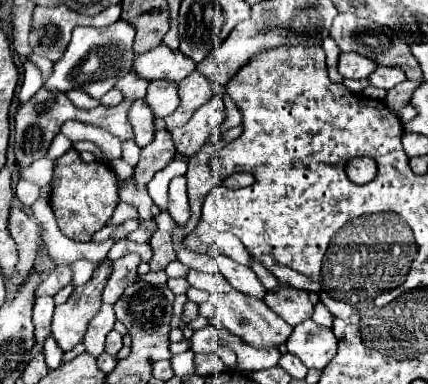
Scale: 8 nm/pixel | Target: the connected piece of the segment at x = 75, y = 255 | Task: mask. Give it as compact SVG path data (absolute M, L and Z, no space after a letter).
M42 197L36 199L36 203L32 205L32 213L40 223L42 241L44 241L44 245L56 265L70 265L78 259L96 261L96 263L106 259L106 253L112 247L112 239L108 239L104 243L94 243L94 241L80 243L80 241L64 237L58 229L58 223L54 219L54 213L52 213L48 199L42 199Z

